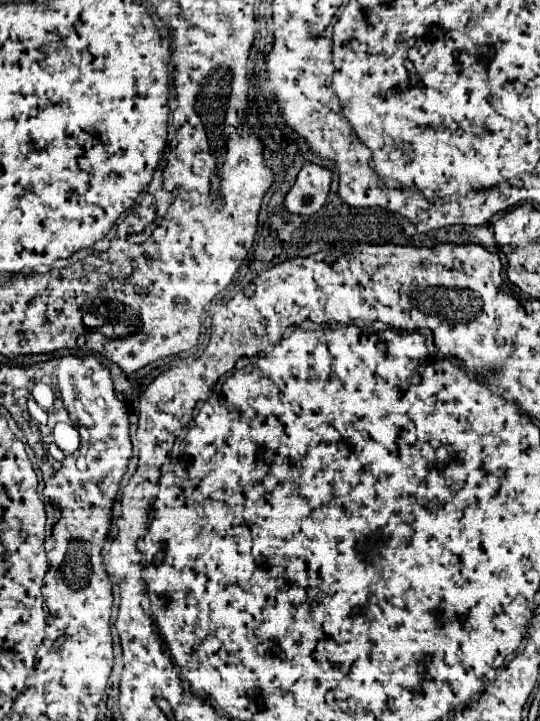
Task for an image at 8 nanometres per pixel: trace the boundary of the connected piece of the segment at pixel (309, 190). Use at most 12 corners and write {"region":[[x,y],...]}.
{"region":[[306,164],[286,194],[284,208],[316,214],[326,202],[330,170]]}

